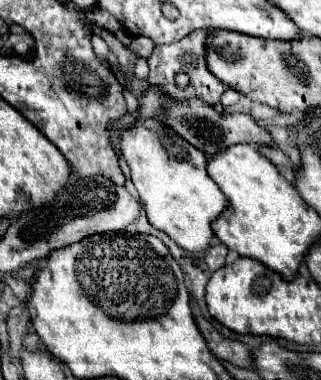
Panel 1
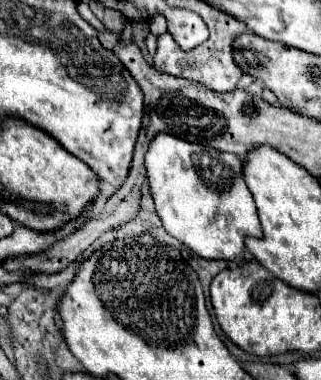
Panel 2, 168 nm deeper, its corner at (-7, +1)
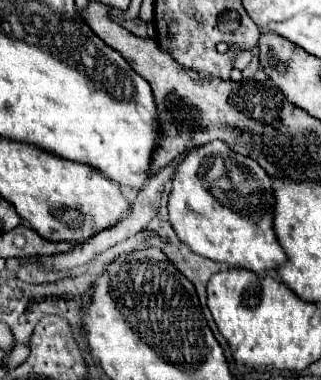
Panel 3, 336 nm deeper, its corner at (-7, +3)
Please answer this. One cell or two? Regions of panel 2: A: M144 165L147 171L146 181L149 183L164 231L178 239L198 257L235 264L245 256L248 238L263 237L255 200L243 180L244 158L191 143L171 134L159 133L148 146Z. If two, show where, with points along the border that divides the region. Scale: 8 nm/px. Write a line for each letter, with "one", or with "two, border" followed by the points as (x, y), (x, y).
A: one

